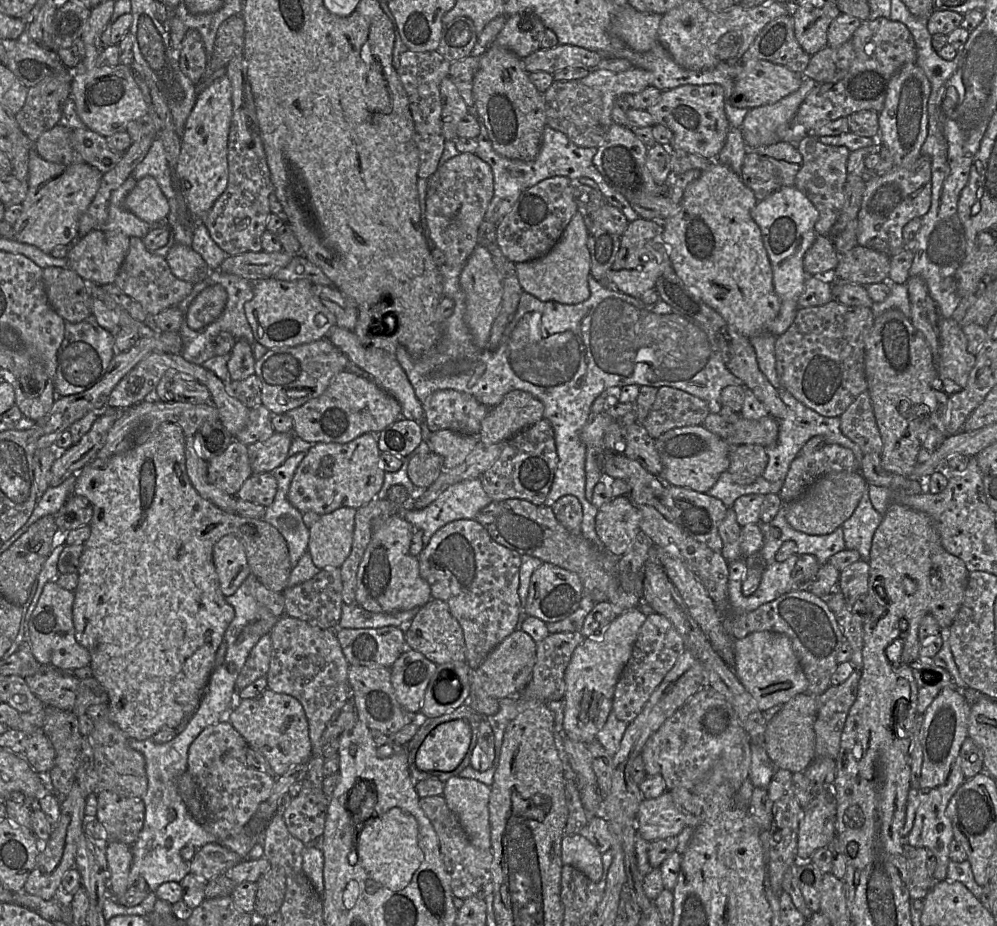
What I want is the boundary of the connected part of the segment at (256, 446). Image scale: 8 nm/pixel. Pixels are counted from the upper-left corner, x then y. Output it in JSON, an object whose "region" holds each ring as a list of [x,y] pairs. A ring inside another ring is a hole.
{"region":[[[274,432],[265,440],[247,446],[252,474],[272,472],[289,457],[293,433]]]}

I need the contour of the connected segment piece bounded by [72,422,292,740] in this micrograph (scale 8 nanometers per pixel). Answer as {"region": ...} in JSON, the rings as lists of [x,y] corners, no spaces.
{"region":[[[162,423],[142,445],[105,460],[95,458],[86,464],[78,472],[74,485],[74,494],[85,496],[93,506],[93,517],[89,524],[91,533],[84,543],[84,551],[78,568],[79,582],[74,591],[75,600],[72,611],[76,639],[90,653],[89,666],[93,672],[92,677],[104,687],[108,694],[110,720],[126,734],[128,739],[146,740],[163,729],[176,729],[184,720],[189,720],[201,702],[215,667],[216,652],[224,639],[227,627],[235,616],[234,608],[226,602],[220,589],[219,578],[213,562],[215,543],[227,534],[234,534],[239,538],[244,546],[251,573],[274,592],[282,593],[284,591],[292,570],[287,542],[274,526],[261,518],[249,518],[237,513],[225,512],[199,495],[187,474],[185,439],[182,429],[177,424]]]}

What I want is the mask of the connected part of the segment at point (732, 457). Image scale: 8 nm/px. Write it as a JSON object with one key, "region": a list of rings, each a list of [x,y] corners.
{"region":[[[747,444],[730,447],[728,472],[733,481],[740,485],[752,484],[762,476],[768,456],[761,445]]]}

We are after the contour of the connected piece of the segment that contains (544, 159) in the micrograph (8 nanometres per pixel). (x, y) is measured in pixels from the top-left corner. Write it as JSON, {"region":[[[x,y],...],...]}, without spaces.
{"region":[[[482,126],[481,133],[476,139],[478,141],[478,148],[475,154],[491,167],[494,181],[494,194],[484,216],[485,221],[498,224],[512,210],[523,191],[545,179],[556,176],[567,177],[572,181],[578,181],[582,177],[592,179],[597,184],[607,203],[620,210],[629,221],[639,218],[632,209],[631,204],[606,183],[594,166],[593,158],[597,148],[579,147],[564,133],[546,126],[543,132],[541,147],[535,159],[532,161],[522,161],[519,159],[509,159],[498,154],[493,149],[486,130]]]}

